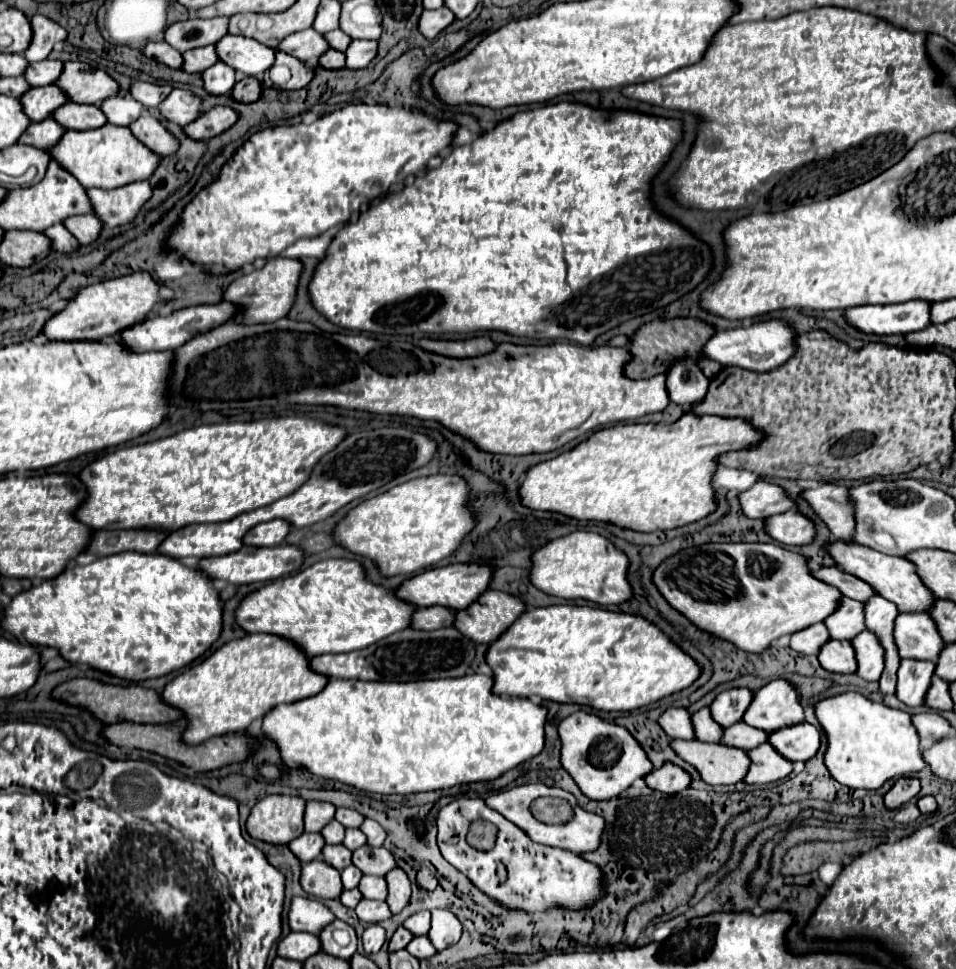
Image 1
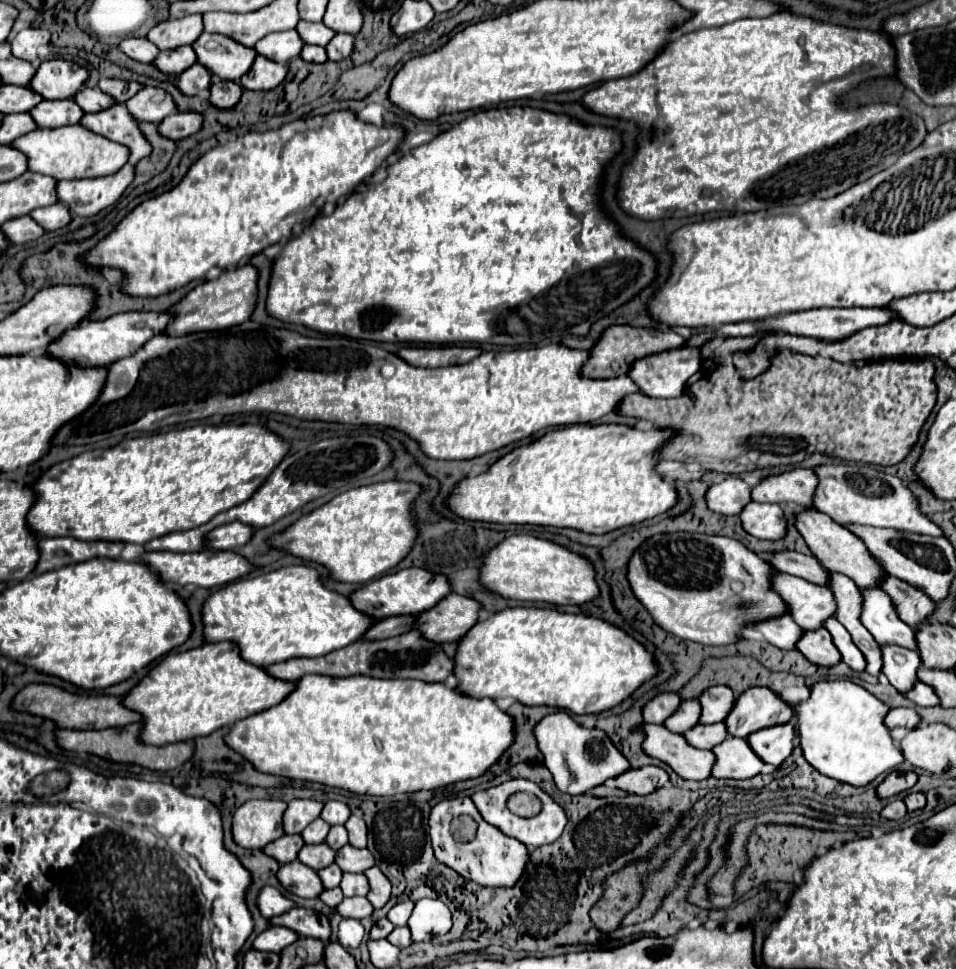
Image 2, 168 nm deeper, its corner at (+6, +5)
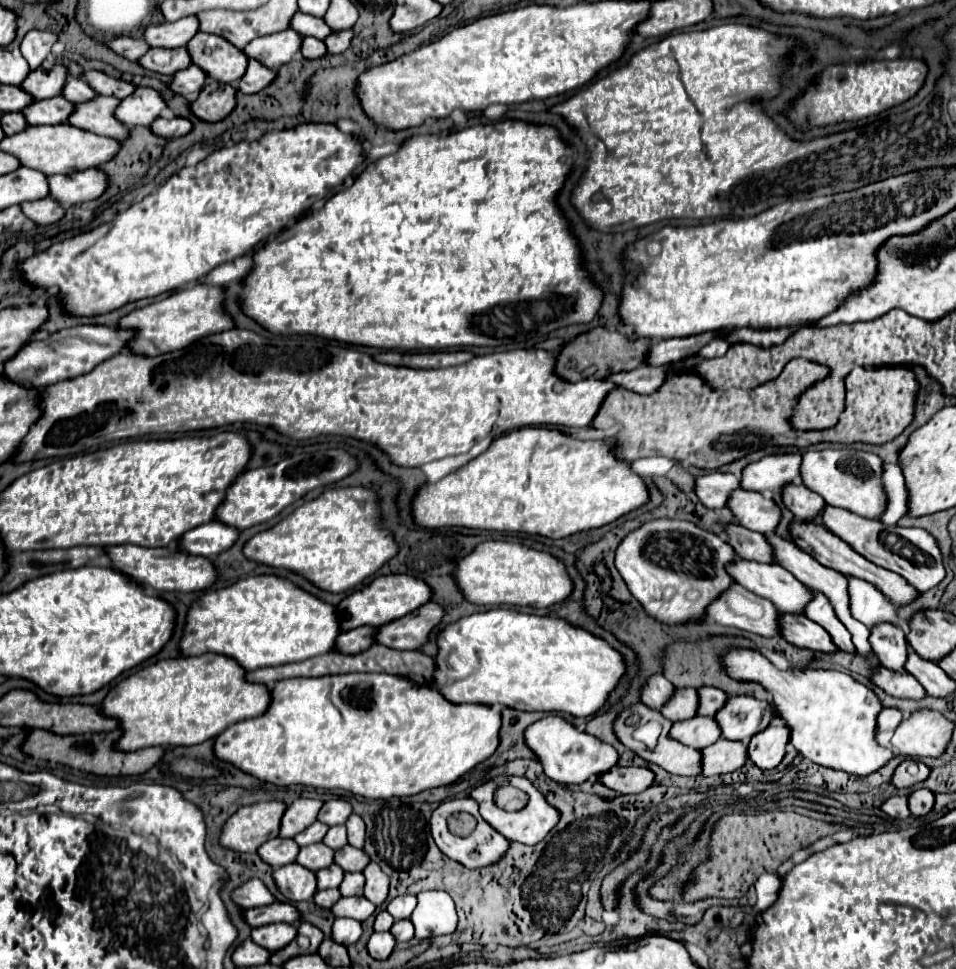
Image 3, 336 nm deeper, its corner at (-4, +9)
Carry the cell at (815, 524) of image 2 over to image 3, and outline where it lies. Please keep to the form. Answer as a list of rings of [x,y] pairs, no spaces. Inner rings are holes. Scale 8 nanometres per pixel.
[[[787,485],[783,491],[783,503],[797,517],[797,521],[817,521],[825,507],[823,499],[807,491],[803,485]]]

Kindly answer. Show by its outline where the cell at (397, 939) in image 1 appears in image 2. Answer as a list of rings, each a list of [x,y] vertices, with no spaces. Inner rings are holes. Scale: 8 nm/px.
[[[383,917],[383,919],[379,919],[379,921],[373,925],[369,937],[371,937],[371,939],[385,939],[391,931],[393,931],[393,923],[389,923],[389,919]]]

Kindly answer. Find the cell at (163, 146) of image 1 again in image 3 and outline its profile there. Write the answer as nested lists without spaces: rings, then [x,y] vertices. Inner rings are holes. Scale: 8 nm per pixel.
[[[95,97],[87,103],[81,103],[75,107],[73,115],[69,117],[69,123],[87,129],[97,135],[113,135],[113,139],[127,139],[127,127],[115,119],[115,107],[121,101],[115,97]]]

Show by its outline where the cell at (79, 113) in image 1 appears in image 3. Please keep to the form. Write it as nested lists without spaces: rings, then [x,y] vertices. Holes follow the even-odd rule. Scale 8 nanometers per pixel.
[[[59,95],[45,101],[33,101],[27,111],[23,111],[23,115],[29,125],[59,125],[71,117],[73,109],[75,105]]]

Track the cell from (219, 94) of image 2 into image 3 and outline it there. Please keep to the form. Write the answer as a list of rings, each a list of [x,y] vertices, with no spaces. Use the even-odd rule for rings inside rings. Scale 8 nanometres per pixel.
[[[207,79],[197,101],[191,103],[191,111],[203,121],[225,119],[235,107],[237,89],[229,83],[217,83],[217,79]]]

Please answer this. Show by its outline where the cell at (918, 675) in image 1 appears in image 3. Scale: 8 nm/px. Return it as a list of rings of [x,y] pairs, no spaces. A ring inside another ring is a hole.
[[[889,623],[871,629],[871,647],[883,667],[899,673],[907,673],[905,663],[909,655],[909,643],[905,633]]]

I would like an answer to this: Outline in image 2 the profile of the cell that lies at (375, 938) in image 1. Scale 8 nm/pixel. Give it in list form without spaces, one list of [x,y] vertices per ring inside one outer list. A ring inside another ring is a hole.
[[[341,919],[339,929],[337,929],[337,941],[345,949],[355,949],[355,947],[359,947],[363,933],[365,933],[365,929],[357,919]]]

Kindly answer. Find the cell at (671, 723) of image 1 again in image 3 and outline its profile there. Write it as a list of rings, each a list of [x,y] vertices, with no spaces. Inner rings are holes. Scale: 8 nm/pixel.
[[[653,675],[647,679],[647,685],[641,691],[641,701],[651,709],[661,711],[671,695],[675,695],[675,685],[663,679],[663,675]]]

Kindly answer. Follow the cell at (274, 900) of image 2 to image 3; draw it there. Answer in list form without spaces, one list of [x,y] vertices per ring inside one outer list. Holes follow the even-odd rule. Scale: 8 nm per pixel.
[[[249,879],[245,885],[233,891],[233,901],[245,909],[251,909],[277,903],[277,897],[267,889],[267,885],[261,879]]]

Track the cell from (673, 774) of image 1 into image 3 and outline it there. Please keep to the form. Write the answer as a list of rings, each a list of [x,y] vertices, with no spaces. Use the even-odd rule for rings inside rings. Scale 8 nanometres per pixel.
[[[615,767],[601,775],[601,781],[617,793],[641,793],[653,785],[655,773],[647,767]]]

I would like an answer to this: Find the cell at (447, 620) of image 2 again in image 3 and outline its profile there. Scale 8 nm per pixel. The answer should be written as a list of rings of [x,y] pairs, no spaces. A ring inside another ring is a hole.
[[[429,601],[411,615],[383,625],[377,635],[377,641],[395,649],[419,649],[429,641],[431,631],[439,625],[441,619],[443,607],[439,607],[439,603]]]

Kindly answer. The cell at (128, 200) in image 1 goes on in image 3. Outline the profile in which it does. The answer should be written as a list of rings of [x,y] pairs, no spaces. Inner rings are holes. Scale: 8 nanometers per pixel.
[[[85,169],[71,175],[51,175],[49,193],[67,209],[77,203],[99,199],[109,185],[109,177],[99,169]]]

